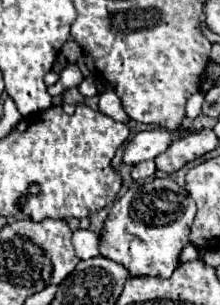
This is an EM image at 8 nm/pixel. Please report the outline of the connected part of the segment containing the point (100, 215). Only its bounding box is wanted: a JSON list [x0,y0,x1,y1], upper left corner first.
[90,208,110,232]

